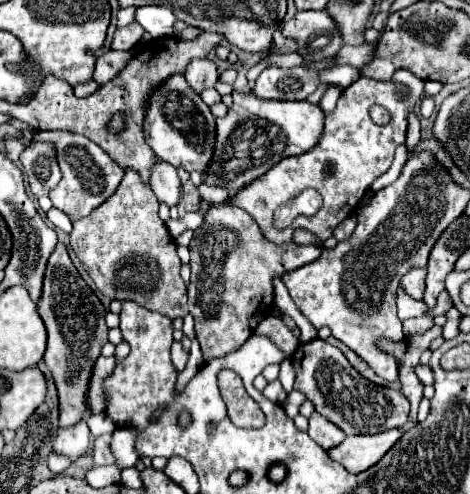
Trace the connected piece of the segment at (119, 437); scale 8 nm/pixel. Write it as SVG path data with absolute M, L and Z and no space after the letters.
M118 427L112 437L112 453L116 457L116 465L120 469L134 467L140 461L140 455L136 451L136 439L138 431L130 427Z

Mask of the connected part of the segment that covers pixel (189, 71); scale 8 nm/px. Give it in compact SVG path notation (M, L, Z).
M194 59L190 61L190 65L186 67L186 81L188 85L202 93L208 87L214 87L218 81L218 73L216 73L216 65L210 59Z

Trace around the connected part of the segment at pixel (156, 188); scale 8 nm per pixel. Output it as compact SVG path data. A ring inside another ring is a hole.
M160 161L154 167L154 175L150 177L150 185L152 185L152 191L156 193L156 197L160 201L164 201L168 207L178 205L182 183L180 183L180 177L176 173L176 167L172 167L166 161Z

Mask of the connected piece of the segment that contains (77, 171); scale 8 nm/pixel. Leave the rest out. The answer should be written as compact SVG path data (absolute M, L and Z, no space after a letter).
M38 131L34 133L32 141L52 143L56 149L56 159L62 171L62 181L54 191L50 191L50 199L56 209L64 211L70 221L78 221L92 213L100 203L104 203L120 185L124 171L118 167L94 141L84 135L70 133L70 131Z

